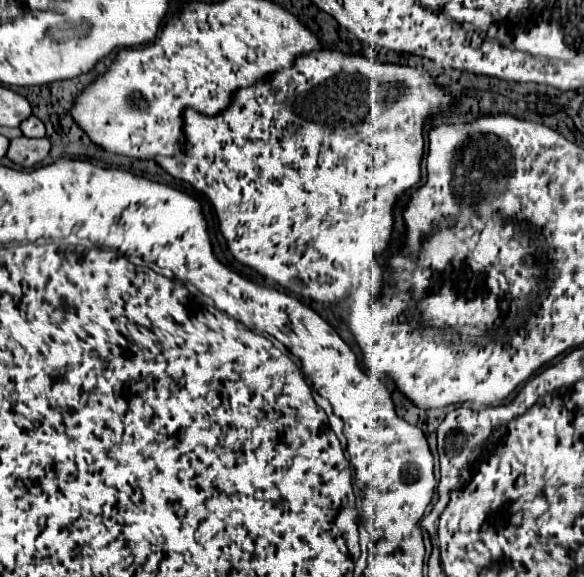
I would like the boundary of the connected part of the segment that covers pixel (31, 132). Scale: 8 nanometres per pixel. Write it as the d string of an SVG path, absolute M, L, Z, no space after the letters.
M30 116L26 118L22 124L20 124L20 130L26 138L44 138L44 124L36 118L36 116Z

